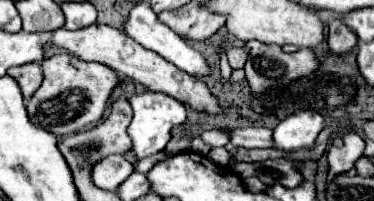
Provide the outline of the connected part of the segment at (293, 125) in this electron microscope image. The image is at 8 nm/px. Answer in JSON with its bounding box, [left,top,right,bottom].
[274,110,324,150]

